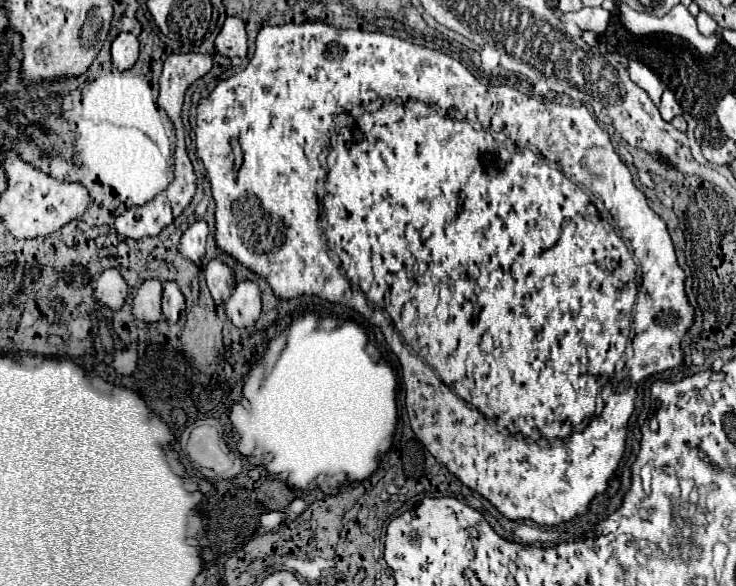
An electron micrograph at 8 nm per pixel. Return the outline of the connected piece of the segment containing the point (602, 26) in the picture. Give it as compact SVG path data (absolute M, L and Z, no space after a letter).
M601 6L599 8L581 8L577 12L563 13L561 20L567 22L567 20L573 20L583 28L589 28L589 30L595 30L597 34L603 34L609 26L609 18L611 18L611 12L609 10L603 10Z

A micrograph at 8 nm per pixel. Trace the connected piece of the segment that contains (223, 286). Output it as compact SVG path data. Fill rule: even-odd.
M211 260L205 266L205 280L215 304L225 304L225 300L231 296L235 288L233 270L221 260Z

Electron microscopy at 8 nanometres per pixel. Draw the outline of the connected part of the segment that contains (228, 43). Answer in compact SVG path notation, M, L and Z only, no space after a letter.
M231 16L225 20L221 32L215 38L215 50L227 58L247 56L247 32L245 32L245 24L239 18Z

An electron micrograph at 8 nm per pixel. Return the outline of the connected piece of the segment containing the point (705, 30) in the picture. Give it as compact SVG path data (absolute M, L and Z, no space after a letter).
M701 12L697 18L697 28L699 28L699 32L703 34L703 36L709 36L709 34L713 34L713 32L717 32L717 22L707 14L707 12Z

